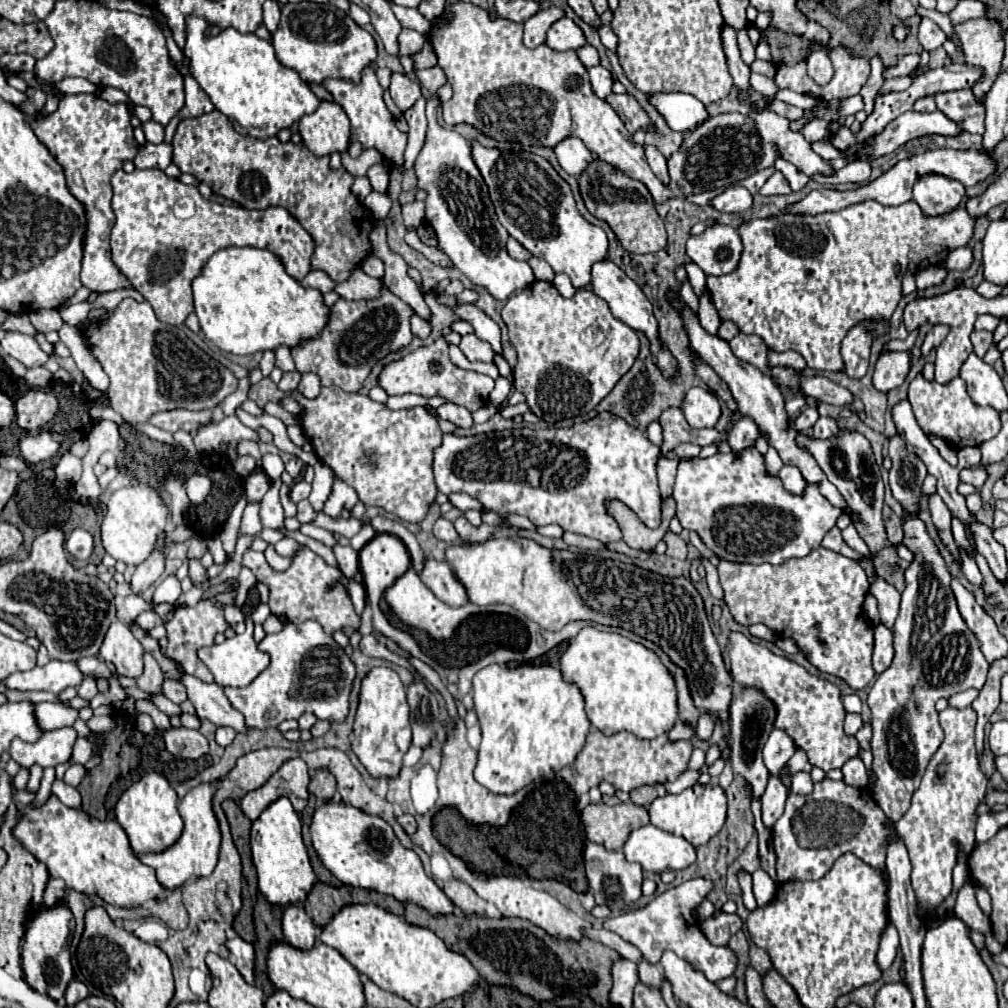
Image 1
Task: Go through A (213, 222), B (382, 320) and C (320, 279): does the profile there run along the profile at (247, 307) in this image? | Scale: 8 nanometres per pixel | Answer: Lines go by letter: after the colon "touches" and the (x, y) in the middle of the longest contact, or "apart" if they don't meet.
A: touches (240, 246)
B: touches (319, 335)
C: touches (311, 287)

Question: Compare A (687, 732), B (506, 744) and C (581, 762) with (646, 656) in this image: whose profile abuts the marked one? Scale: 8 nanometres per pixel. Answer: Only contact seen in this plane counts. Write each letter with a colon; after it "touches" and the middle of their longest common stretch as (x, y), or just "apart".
A: touches (672, 726)
B: touches (579, 692)
C: touches (626, 731)

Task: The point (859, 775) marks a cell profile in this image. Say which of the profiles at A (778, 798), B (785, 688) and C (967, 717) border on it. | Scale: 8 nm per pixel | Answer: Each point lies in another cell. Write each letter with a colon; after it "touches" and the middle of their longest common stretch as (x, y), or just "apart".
A: apart
B: touches (847, 761)
C: apart

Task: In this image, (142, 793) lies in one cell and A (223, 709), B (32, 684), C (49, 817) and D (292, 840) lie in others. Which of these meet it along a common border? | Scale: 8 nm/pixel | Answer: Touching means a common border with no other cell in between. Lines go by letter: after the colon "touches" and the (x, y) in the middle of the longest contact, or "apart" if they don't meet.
A: apart
B: apart
C: touches (127, 837)
D: apart

